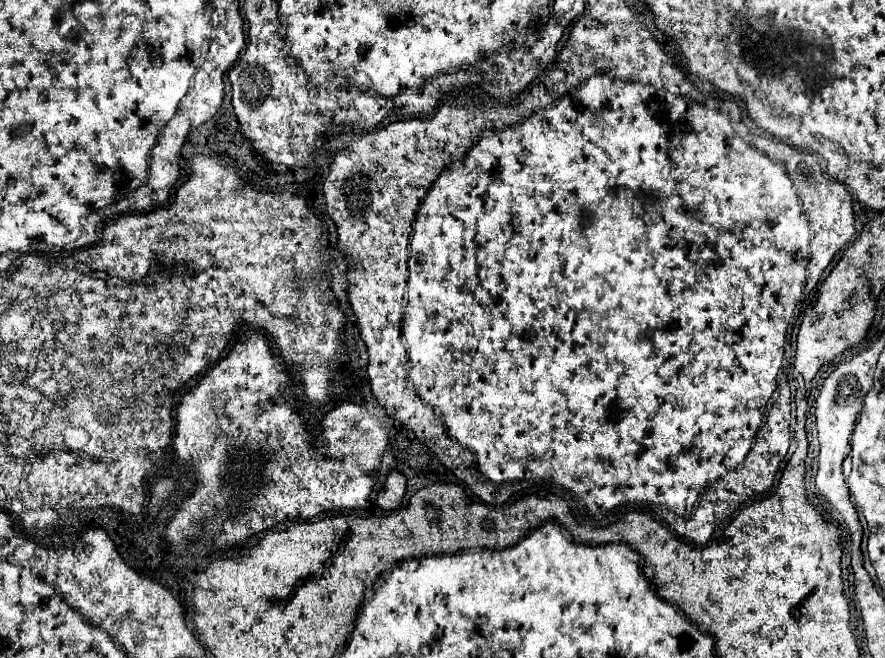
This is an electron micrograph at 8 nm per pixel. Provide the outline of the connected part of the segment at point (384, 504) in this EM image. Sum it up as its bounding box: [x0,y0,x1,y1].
[377,470,405,510]

